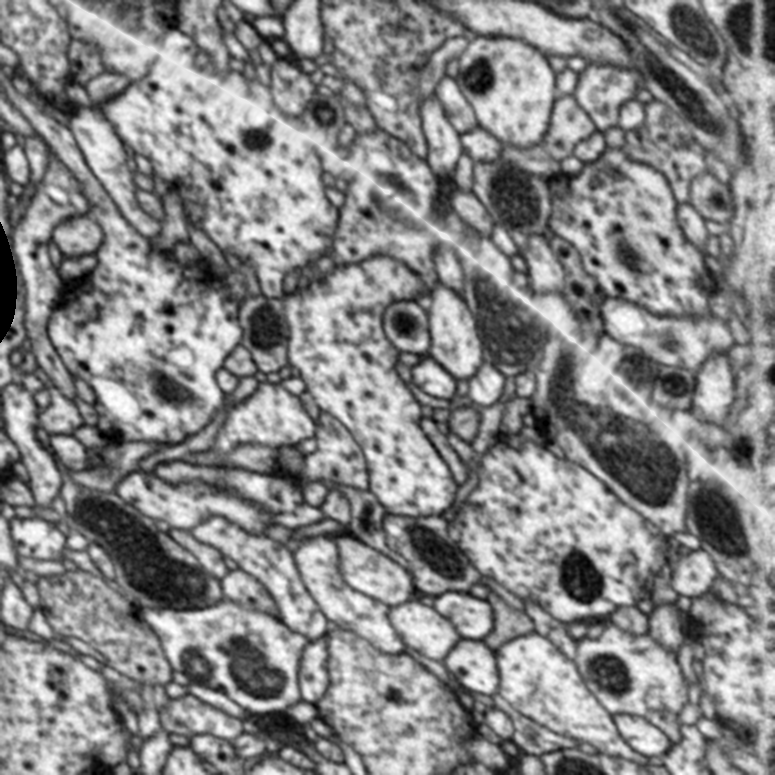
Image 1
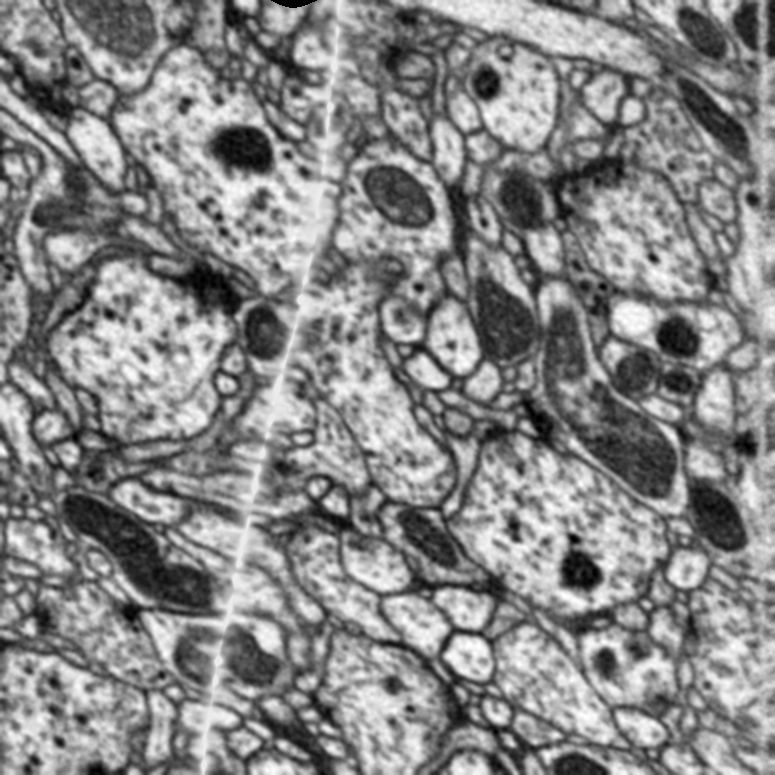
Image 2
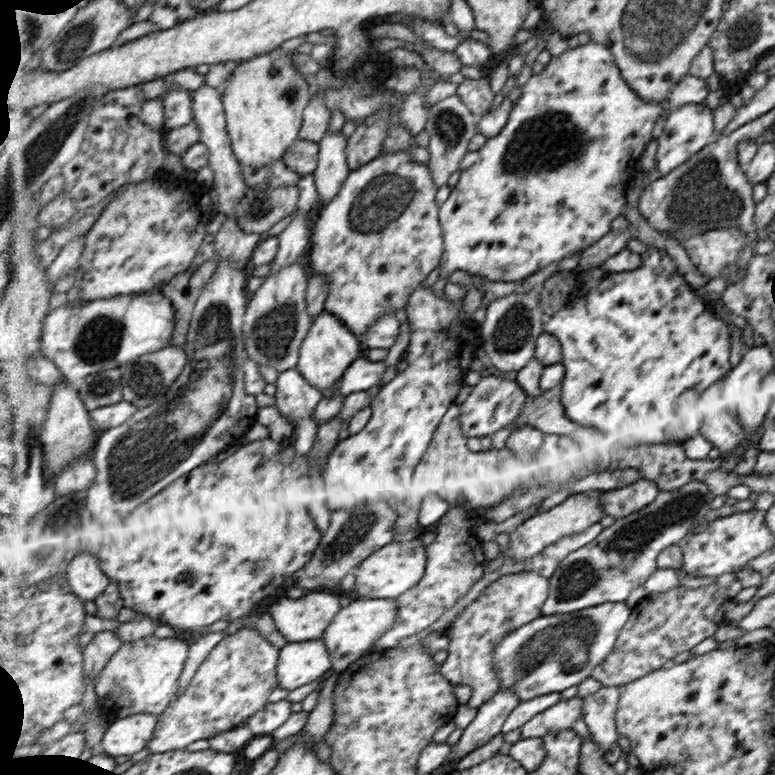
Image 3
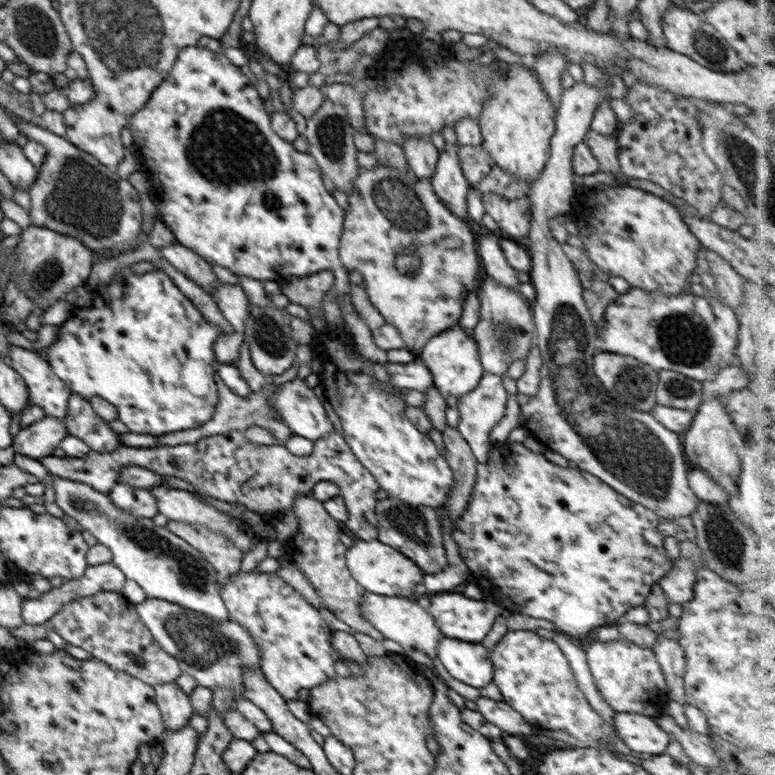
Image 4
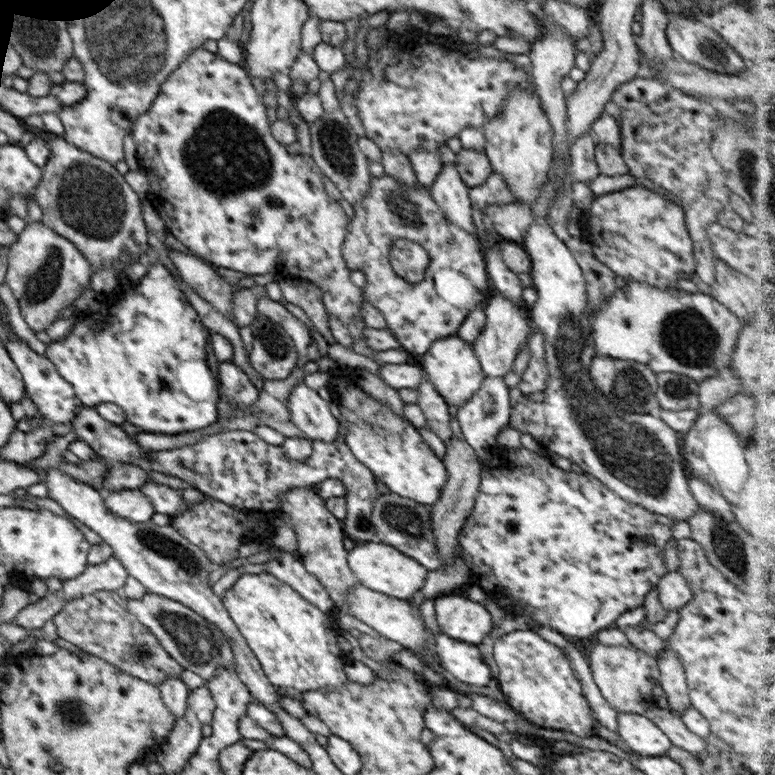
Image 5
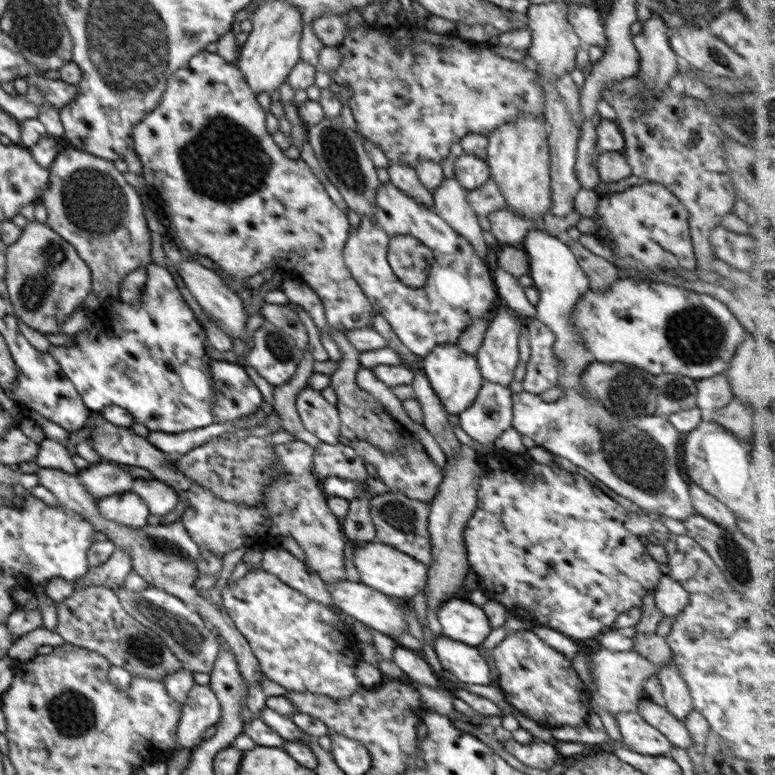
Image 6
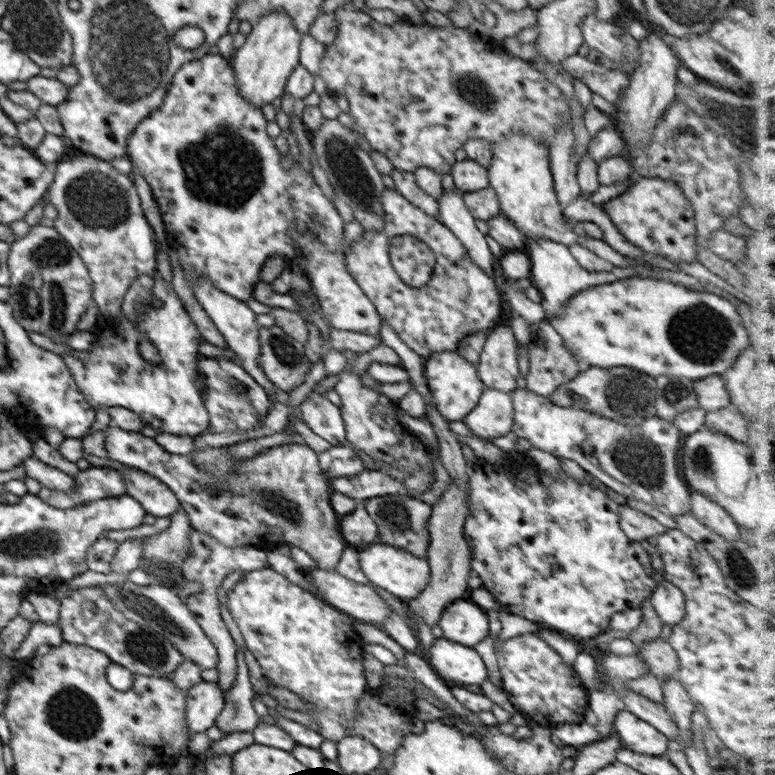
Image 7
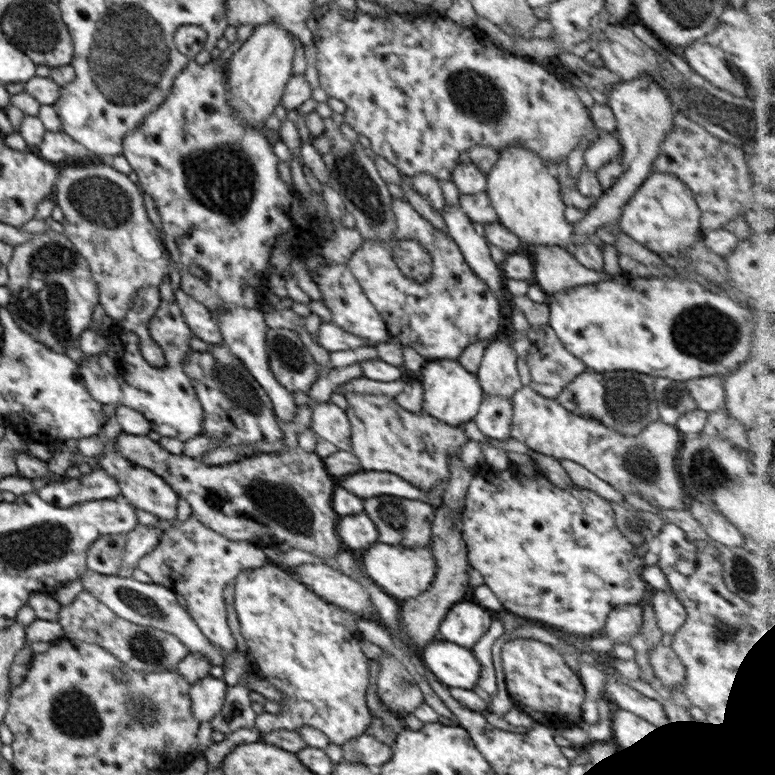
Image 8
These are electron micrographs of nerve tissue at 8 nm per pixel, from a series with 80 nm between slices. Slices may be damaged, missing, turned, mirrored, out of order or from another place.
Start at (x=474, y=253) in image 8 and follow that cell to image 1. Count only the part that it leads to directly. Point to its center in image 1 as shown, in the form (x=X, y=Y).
(x=445, y=149)

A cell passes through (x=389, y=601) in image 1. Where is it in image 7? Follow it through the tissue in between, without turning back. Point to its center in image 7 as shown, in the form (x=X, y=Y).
(x=405, y=576)

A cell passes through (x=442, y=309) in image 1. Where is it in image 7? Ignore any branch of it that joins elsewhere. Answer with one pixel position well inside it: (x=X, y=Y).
(x=455, y=386)

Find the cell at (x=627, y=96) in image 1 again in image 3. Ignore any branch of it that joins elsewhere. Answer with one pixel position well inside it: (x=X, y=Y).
(x=176, y=104)

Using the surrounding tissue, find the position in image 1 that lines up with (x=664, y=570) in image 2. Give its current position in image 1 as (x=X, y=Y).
(x=666, y=579)

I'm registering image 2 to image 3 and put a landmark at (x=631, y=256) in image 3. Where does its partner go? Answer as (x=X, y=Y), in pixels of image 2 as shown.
(x=147, y=263)

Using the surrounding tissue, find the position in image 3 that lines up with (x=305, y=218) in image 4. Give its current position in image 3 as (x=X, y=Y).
(x=474, y=217)

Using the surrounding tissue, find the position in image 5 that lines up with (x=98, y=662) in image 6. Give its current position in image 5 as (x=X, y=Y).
(x=98, y=662)

